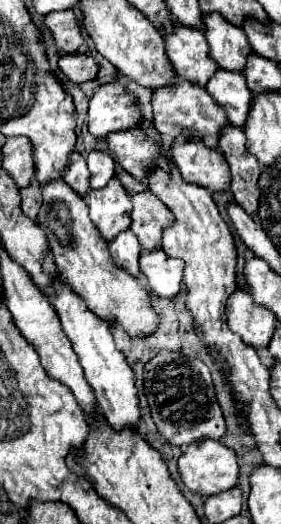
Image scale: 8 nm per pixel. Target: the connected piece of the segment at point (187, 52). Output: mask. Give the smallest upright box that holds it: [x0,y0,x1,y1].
[159,22,217,86]

